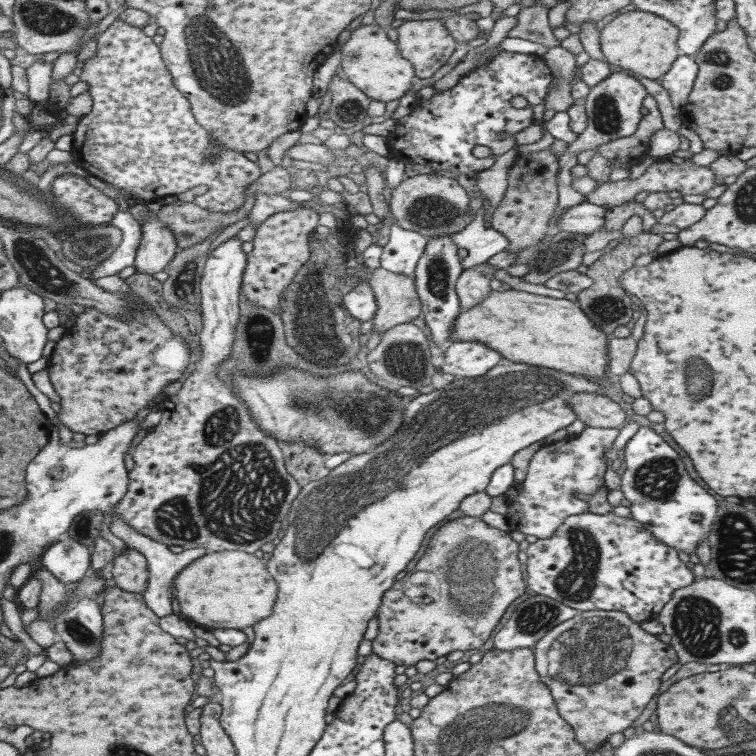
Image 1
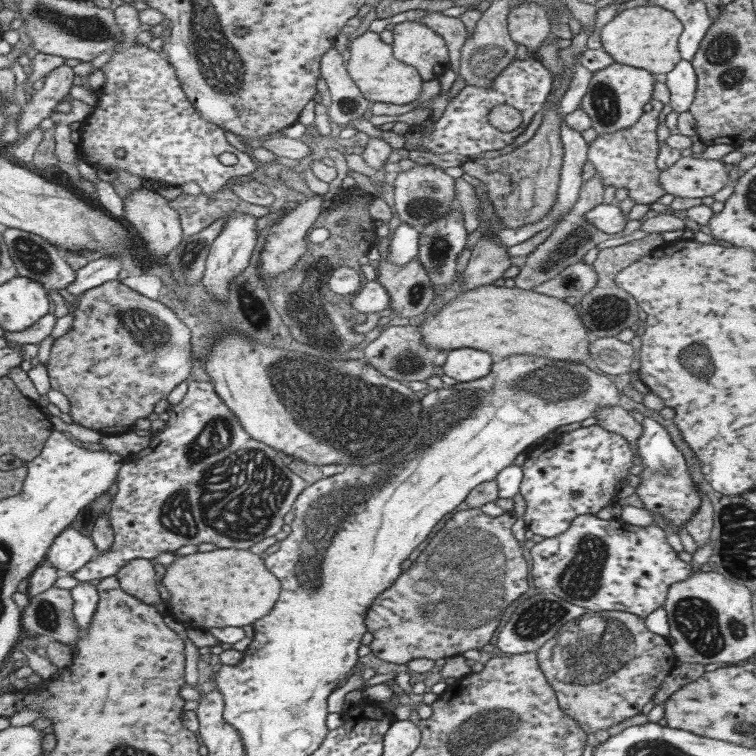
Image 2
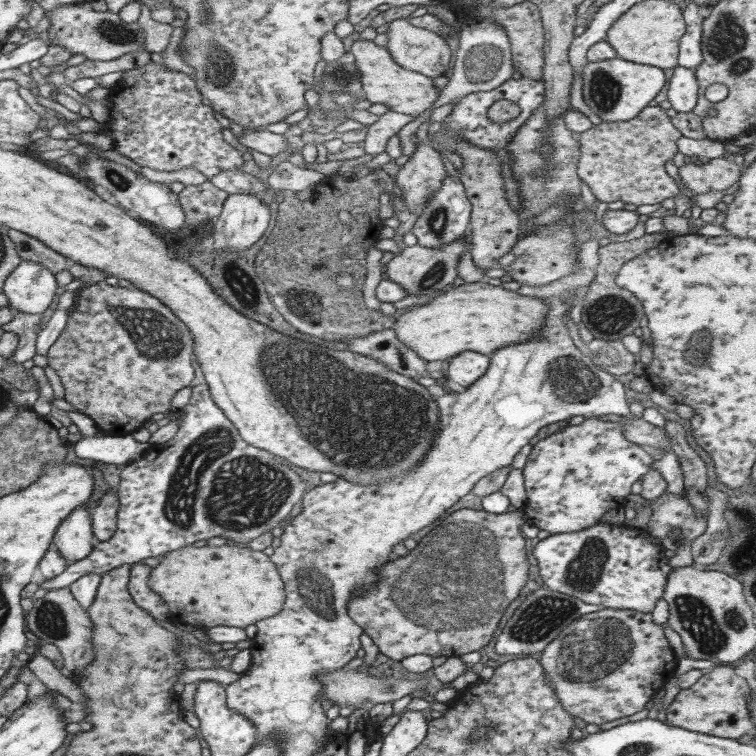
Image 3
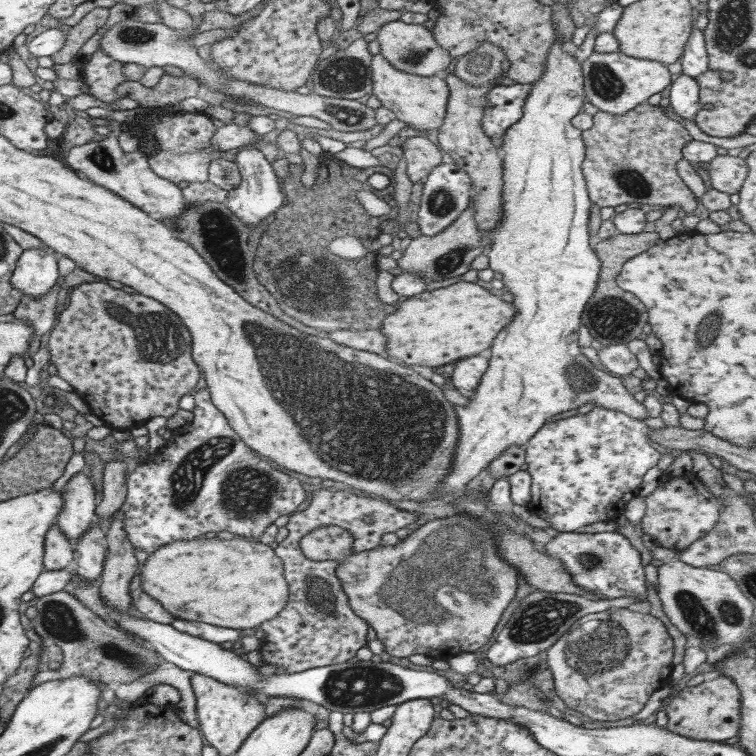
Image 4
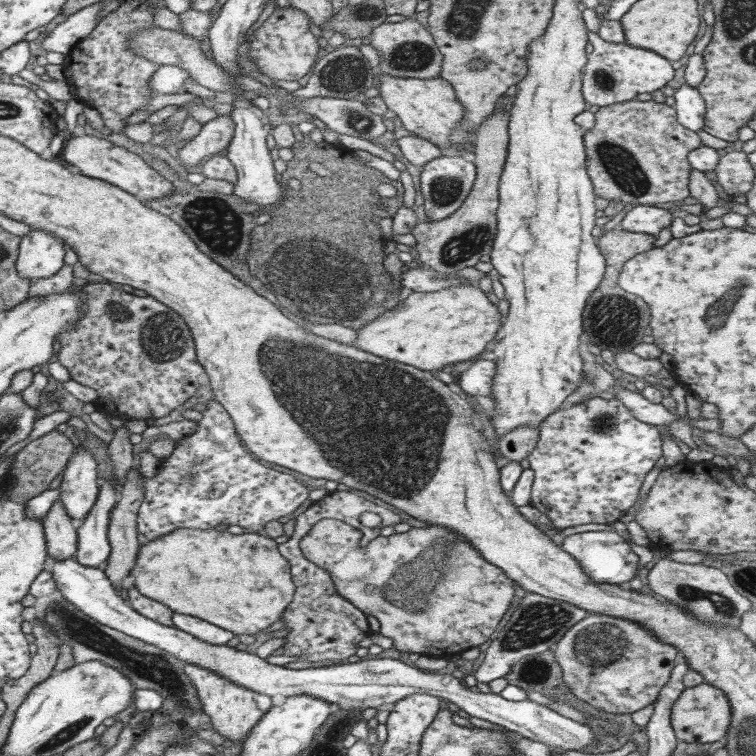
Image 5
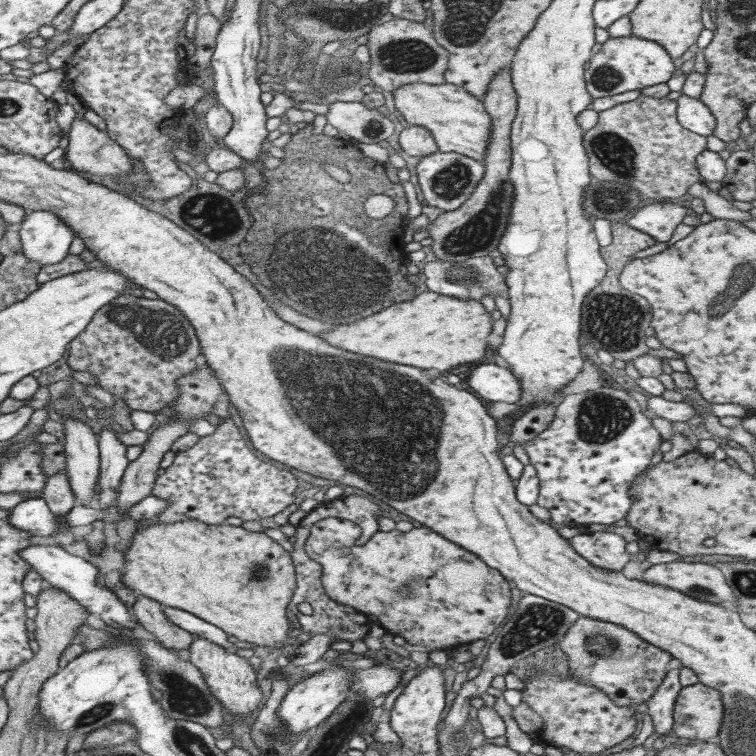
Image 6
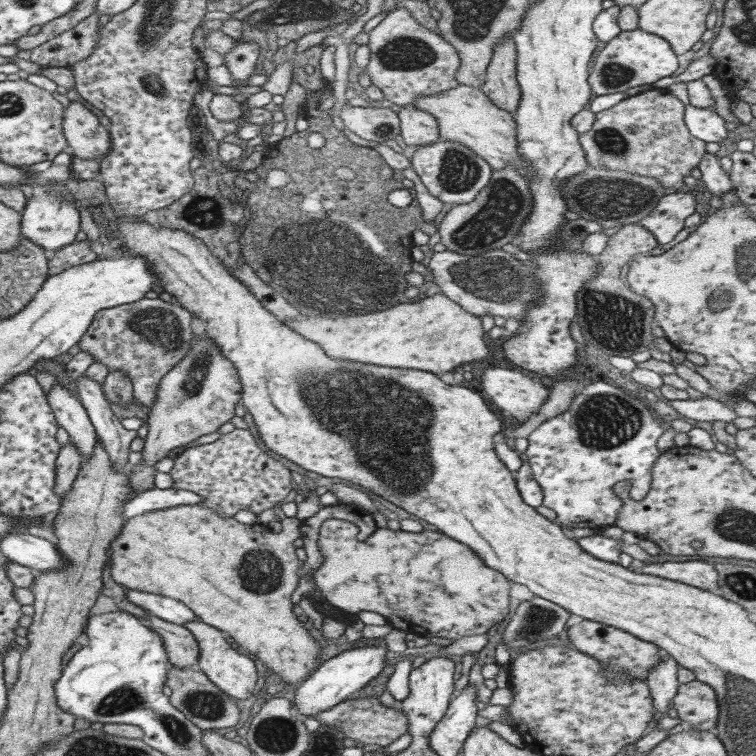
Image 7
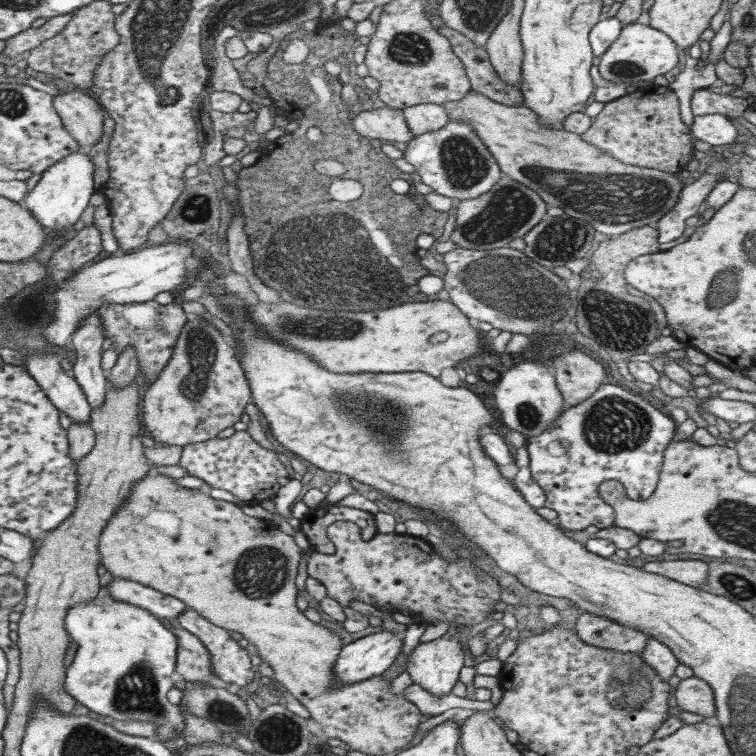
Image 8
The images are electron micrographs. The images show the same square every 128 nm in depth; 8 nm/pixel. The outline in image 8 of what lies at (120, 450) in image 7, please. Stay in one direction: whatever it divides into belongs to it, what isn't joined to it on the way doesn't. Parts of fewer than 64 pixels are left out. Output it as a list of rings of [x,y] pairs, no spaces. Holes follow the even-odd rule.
[[[98,311],[85,316],[71,337],[76,351],[76,362],[72,366],[72,376],[82,387],[86,402],[91,407],[104,403],[108,388],[108,376],[102,369],[105,326]]]

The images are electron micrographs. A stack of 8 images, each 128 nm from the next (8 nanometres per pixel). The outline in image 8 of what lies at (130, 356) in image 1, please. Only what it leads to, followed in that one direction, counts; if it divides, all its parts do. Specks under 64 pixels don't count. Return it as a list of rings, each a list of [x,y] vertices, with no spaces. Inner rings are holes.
[[[150,300],[134,304],[104,304],[98,312],[105,326],[105,338],[112,339],[112,347],[115,347],[118,355],[128,346],[133,346],[134,352],[138,353],[142,380],[148,381],[148,386],[152,385],[170,361],[176,340],[187,322],[183,308],[176,302],[162,306],[157,301]]]

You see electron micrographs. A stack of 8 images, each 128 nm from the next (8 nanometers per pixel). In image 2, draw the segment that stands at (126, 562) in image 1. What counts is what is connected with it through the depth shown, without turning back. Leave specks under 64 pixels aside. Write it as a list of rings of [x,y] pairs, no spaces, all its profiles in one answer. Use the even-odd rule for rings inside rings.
[[[136,558],[122,566],[116,576],[124,592],[154,607],[164,601],[156,587],[158,579],[154,570],[154,563],[151,560]]]

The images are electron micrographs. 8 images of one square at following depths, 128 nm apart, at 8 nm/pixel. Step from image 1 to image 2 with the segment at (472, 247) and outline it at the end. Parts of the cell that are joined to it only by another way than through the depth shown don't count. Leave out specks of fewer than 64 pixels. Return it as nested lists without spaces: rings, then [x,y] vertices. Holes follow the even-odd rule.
[[[580,53],[576,57],[576,63],[574,63],[574,71],[572,71],[572,81],[570,81],[570,87],[567,89],[567,92],[563,95],[562,100],[560,100],[560,113],[562,113],[562,124],[560,124],[560,140],[563,142],[564,158],[563,165],[561,170],[561,181],[558,185],[558,198],[554,201],[554,207],[550,209],[550,213],[546,217],[540,219],[536,223],[530,223],[528,225],[516,227],[516,228],[504,228],[504,230],[498,230],[494,234],[494,239],[506,247],[514,246],[515,244],[524,242],[528,238],[532,238],[534,234],[550,228],[554,222],[560,220],[560,216],[567,215],[571,208],[578,202],[578,196],[580,196],[580,186],[582,185],[582,175],[583,167],[586,164],[587,152],[588,152],[588,142],[582,137],[580,132],[572,130],[566,126],[566,115],[570,112],[580,108],[580,103],[582,98],[586,95],[588,85],[590,84],[590,79],[592,79],[592,71],[584,67],[580,63]]]

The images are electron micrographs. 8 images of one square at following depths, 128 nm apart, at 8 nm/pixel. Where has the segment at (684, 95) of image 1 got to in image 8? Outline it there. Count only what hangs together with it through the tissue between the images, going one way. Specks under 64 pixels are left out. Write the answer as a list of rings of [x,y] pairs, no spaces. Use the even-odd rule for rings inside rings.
[[[723,114],[694,116],[694,122],[690,128],[695,138],[708,142],[713,148],[732,144],[738,136],[736,126]]]

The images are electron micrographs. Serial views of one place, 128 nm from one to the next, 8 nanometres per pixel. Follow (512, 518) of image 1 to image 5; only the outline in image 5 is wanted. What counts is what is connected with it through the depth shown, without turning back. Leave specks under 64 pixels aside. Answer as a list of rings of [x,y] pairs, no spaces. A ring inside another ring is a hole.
[[[589,396],[569,408],[556,409],[540,424],[539,440],[528,455],[534,471],[531,505],[550,518],[556,529],[580,524],[611,524],[637,501],[644,477],[662,456],[659,425],[636,419],[620,399]]]

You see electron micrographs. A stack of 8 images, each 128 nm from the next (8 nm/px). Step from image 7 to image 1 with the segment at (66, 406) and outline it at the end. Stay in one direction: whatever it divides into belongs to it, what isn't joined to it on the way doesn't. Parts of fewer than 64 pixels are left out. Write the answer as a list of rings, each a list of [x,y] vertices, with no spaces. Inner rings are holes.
[[[76,539],[56,541],[41,558],[41,564],[64,585],[89,576],[90,550]]]

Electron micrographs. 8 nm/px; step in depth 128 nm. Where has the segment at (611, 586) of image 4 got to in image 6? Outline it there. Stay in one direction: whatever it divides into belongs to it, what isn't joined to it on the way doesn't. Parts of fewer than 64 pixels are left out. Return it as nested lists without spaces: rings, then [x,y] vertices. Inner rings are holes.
[[[610,530],[581,532],[569,541],[580,556],[606,571],[622,571],[625,564],[633,559],[626,550],[626,540]]]

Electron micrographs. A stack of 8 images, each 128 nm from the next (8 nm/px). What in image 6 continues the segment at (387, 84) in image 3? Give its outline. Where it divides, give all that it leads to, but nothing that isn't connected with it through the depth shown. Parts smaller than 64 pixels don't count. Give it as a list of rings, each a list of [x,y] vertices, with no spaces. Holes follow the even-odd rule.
[[[404,84],[394,90],[396,109],[408,124],[420,125],[432,133],[437,148],[442,152],[458,152],[478,162],[484,162],[490,144],[492,117],[481,100],[455,84]]]

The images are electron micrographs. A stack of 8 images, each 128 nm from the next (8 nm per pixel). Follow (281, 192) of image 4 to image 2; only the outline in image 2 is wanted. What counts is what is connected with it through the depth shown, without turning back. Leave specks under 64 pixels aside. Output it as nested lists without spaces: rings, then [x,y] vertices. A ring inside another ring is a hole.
[[[239,208],[230,212],[230,217],[226,219],[224,227],[220,234],[214,239],[210,247],[207,259],[205,260],[205,272],[201,282],[204,283],[206,291],[210,293],[211,298],[215,298],[219,304],[225,304],[228,292],[228,283],[234,281],[236,275],[249,265],[250,257],[254,252],[254,246],[258,242],[258,228],[256,228],[258,217],[244,213]]]

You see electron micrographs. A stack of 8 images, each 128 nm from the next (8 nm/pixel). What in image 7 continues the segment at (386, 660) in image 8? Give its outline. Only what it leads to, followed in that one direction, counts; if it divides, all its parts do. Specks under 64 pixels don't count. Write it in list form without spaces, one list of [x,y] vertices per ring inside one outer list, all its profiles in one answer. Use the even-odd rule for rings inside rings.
[[[380,645],[352,648],[326,660],[300,686],[295,687],[293,706],[296,713],[304,717],[316,716],[364,688],[388,664],[384,659],[386,651],[386,647]]]

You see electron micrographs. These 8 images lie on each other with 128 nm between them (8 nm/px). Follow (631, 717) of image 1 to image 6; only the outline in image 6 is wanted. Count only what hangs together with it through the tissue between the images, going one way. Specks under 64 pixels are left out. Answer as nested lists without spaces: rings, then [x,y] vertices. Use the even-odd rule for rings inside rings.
[[[582,616],[578,617],[578,620],[568,629],[566,636],[560,642],[560,648],[567,656],[569,672],[574,673],[576,678],[579,678],[578,681],[602,689],[616,705],[638,705],[650,700],[664,681],[674,660],[670,652],[648,644],[638,634],[634,634],[624,626]]]

